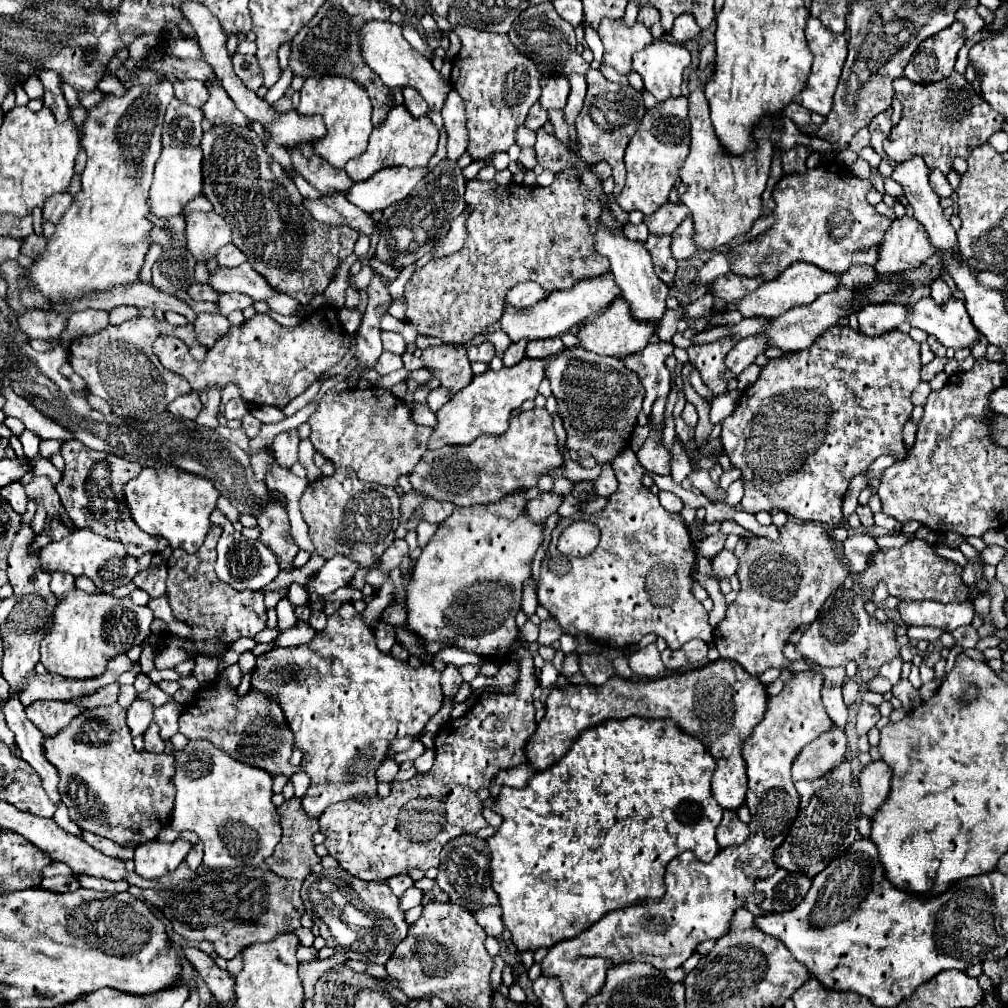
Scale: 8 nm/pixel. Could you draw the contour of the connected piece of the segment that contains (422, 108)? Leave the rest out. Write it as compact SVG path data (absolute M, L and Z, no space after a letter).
M404 87L402 89L404 95L404 107L414 115L414 117L422 117L428 113L428 105L424 103L424 99L420 97L420 93L412 87Z

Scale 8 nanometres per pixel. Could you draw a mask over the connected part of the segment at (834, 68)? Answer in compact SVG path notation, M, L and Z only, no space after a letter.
M814 17L808 19L806 39L808 39L808 47L814 55L814 61L812 61L812 71L806 79L806 87L802 89L802 93L798 93L794 97L794 101L800 103L802 107L806 107L808 111L828 115L828 111L832 109L832 97L834 97L834 91L836 91L836 85L838 85L838 79L840 79L840 71L842 71L842 65L844 65L844 59L846 59L846 53L848 53L848 47L846 47L848 39L844 35L832 35L832 31L828 31Z

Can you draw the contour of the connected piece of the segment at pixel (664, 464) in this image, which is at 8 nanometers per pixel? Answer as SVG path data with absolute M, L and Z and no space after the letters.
M646 439L642 449L636 453L640 465L646 471L658 473L658 475L670 475L670 451L662 445L662 441L654 441L654 439Z

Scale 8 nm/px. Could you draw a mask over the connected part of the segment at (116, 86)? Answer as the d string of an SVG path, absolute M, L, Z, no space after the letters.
M106 67L106 71L104 71L104 75L102 75L102 83L98 83L98 87L96 89L100 89L102 93L114 93L114 95L124 95L126 93L126 89L122 87L122 83L118 81L118 77L114 77L110 71L108 71L108 67Z

